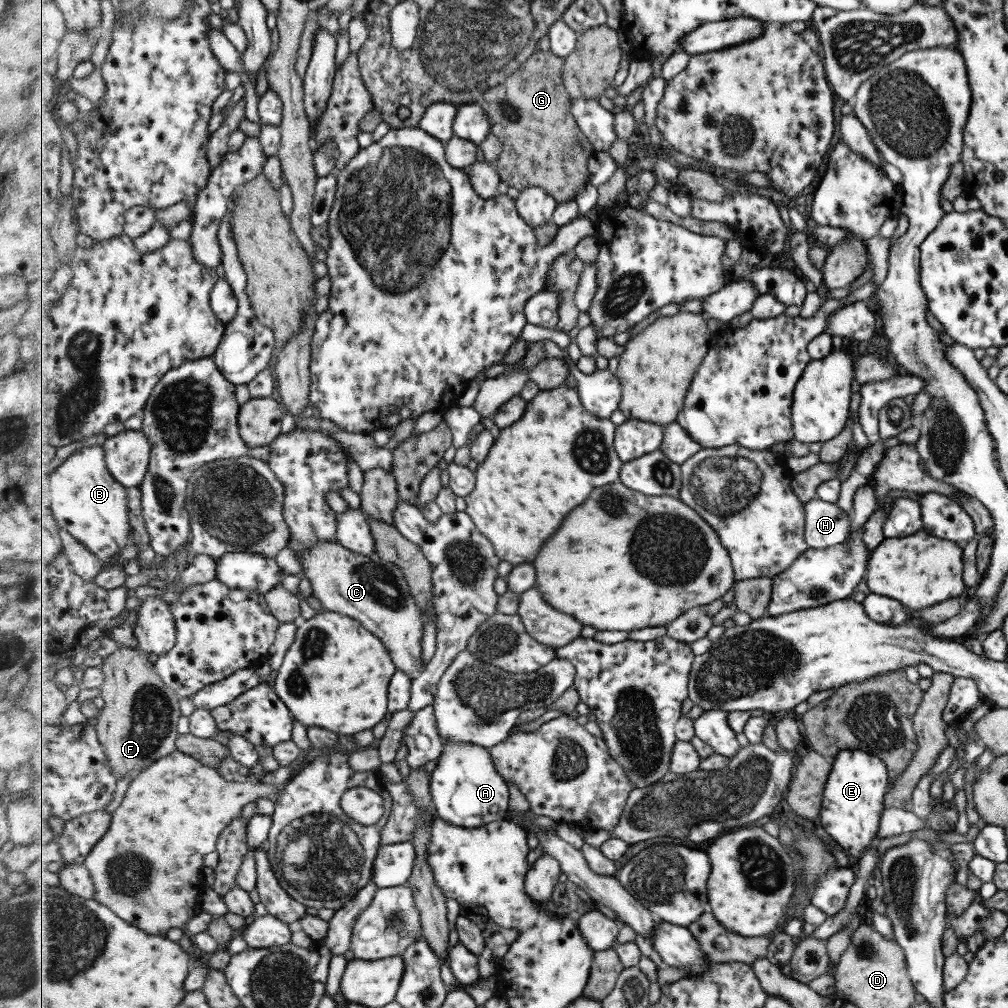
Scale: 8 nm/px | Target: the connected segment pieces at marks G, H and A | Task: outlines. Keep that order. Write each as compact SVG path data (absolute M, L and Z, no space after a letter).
M550 49L547 52L536 51L535 54L533 54L531 58L527 59L527 62L524 62L523 66L520 66L519 70L516 70L515 74L512 74L505 82L487 90L484 94L484 98L481 100L483 109L486 111L486 114L490 116L492 133L504 142L501 156L493 162L501 175L502 181L508 186L513 186L513 188L516 188L519 191L525 190L527 187L539 186L554 195L557 202L576 200L579 190L590 182L589 162L591 157L596 154L593 143L591 143L589 137L581 130L581 127L578 126L578 120L575 119L574 112L572 110L572 96L569 94L569 91L566 90L565 84L563 84L563 66L565 66L565 58L555 55Z
M811 500L805 504L805 540L812 549L837 546L846 540L850 518L833 503Z
M445 743L431 774L431 798L436 815L467 828L481 828L508 818L509 786L495 766L490 750L475 744Z

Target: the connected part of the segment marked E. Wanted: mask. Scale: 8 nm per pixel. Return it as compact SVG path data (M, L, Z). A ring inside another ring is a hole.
M839 750L831 761L831 771L823 786L822 810L816 823L848 853L859 859L867 846L875 840L879 828L879 816L883 808L883 796L888 786L885 765L877 756L863 750Z

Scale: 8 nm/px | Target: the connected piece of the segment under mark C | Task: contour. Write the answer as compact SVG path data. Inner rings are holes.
M321 542L313 548L307 548L303 552L303 560L300 561L303 568L303 577L311 583L313 596L324 605L325 610L341 613L362 622L367 630L373 631L391 653L395 666L407 671L411 678L419 675L425 668L423 658L423 614L418 607L416 599L411 595L407 579L399 565L387 562L377 551L372 555L355 553L339 542Z

